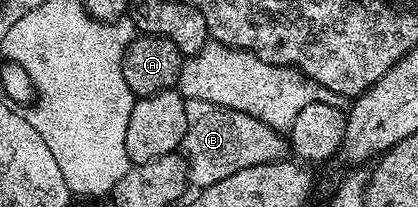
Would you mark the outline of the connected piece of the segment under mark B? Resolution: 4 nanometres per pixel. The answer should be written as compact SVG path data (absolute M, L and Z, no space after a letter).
M185 100L186 136L183 137L182 153L188 162L188 179L198 189L211 187L218 180L225 180L234 172L257 164L286 161L290 157L290 141L278 130L263 121L239 110L227 108L205 100Z

